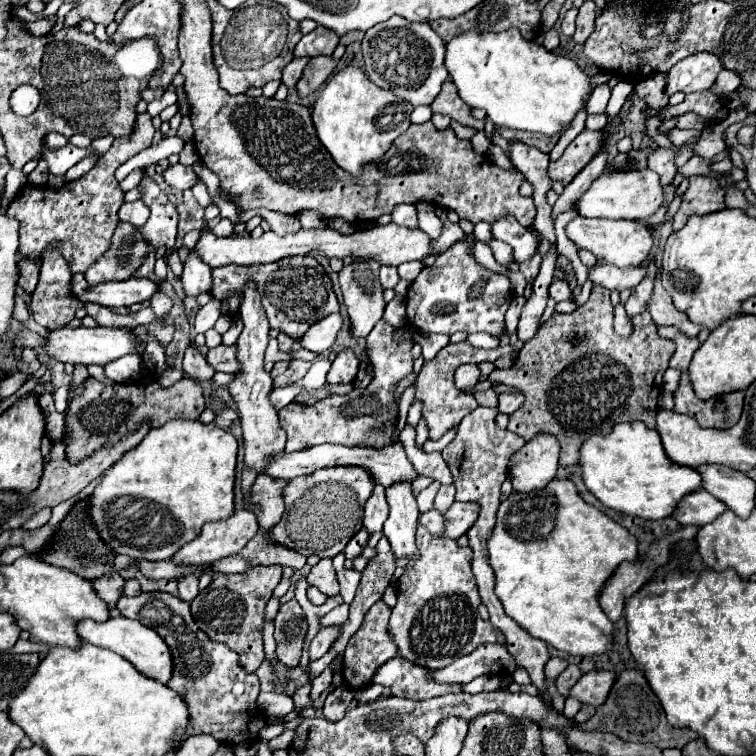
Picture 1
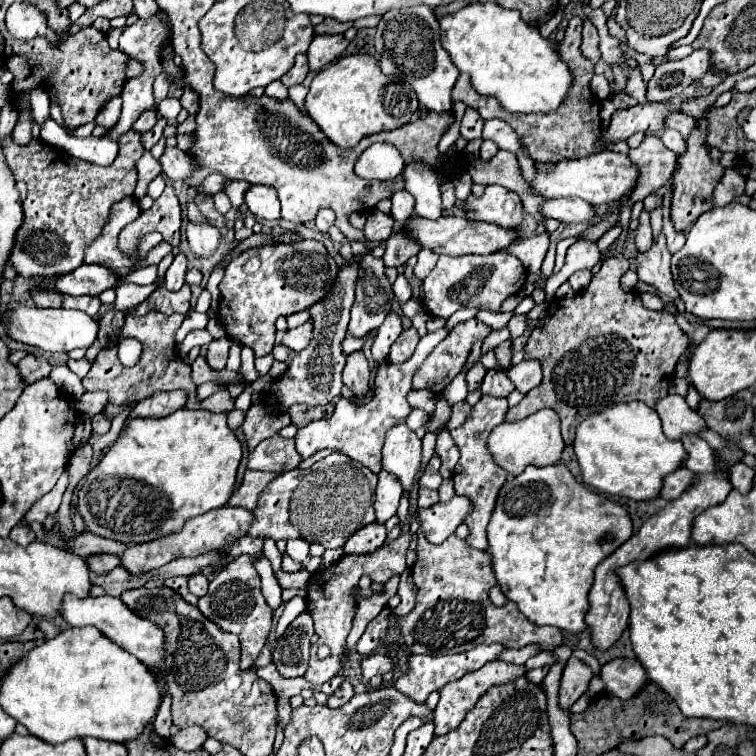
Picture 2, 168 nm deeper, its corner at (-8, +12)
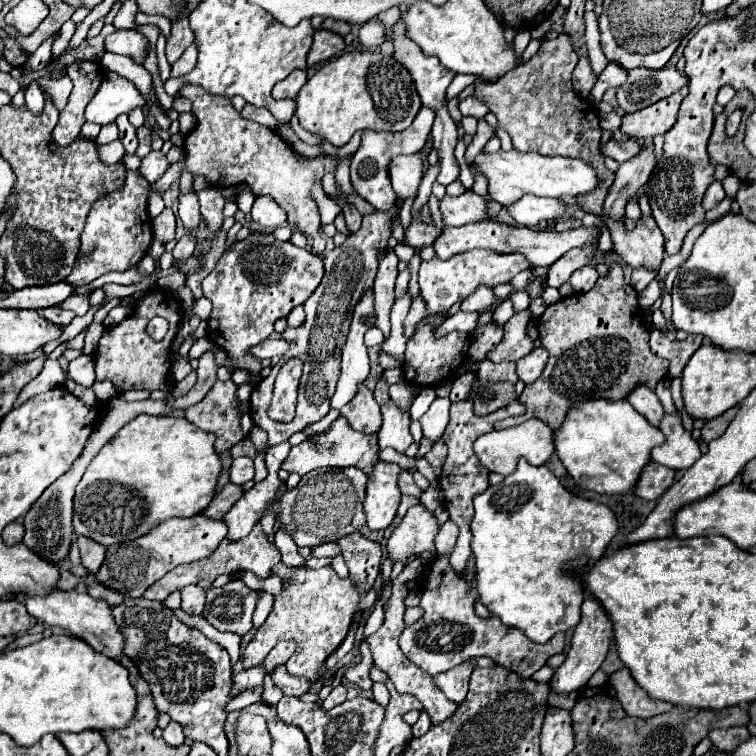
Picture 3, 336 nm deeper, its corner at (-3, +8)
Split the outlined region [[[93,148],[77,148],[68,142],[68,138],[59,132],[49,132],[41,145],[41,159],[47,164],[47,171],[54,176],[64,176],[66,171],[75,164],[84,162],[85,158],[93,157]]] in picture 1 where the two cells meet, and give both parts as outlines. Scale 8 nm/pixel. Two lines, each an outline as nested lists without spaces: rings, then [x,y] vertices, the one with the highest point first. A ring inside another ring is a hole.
[[[49,132],[46,134],[45,142],[49,146],[49,149],[57,149],[69,145],[68,138],[59,134],[59,132]]]
[[[45,141],[41,145],[41,159],[47,164],[47,171],[54,176],[64,176],[66,171],[75,164],[84,162],[85,158],[93,157],[95,151],[93,148],[77,148],[76,146],[67,145],[57,149],[49,149]]]

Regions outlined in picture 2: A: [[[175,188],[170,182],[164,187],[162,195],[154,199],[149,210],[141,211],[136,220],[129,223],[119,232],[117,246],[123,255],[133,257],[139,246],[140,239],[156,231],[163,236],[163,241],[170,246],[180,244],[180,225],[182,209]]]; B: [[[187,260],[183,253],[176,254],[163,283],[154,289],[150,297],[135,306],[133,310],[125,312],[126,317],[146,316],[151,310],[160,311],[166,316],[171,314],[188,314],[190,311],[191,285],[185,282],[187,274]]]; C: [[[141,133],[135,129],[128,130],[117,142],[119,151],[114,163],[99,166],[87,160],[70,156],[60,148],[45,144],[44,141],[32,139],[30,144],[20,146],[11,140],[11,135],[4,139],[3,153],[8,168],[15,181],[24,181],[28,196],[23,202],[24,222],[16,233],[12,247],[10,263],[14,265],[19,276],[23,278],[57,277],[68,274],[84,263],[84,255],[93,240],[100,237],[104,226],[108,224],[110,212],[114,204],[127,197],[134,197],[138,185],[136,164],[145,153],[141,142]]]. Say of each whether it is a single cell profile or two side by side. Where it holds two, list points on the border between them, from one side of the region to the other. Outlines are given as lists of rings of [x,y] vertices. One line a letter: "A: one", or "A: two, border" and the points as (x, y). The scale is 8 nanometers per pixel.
A: one
B: two, border (185, 283), (178, 291), (170, 291), (161, 284)
C: one

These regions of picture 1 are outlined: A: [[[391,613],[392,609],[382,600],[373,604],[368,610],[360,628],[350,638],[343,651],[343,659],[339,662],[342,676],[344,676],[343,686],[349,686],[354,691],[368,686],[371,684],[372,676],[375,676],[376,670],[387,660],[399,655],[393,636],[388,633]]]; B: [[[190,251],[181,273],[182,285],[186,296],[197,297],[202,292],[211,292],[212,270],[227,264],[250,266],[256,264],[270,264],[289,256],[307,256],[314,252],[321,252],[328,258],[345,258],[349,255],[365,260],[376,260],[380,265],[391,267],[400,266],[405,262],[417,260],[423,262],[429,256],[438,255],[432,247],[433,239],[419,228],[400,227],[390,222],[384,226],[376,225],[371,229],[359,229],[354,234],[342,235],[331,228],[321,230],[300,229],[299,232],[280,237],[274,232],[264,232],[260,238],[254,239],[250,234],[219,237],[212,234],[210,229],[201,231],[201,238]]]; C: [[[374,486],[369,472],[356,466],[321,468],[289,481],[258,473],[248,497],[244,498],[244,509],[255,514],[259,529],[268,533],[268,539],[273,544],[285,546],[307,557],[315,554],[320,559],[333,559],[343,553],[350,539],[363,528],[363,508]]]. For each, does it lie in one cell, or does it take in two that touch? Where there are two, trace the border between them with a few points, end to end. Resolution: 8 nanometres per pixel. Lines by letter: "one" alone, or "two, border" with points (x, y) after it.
A: one
B: two, border (193, 251), (209, 267), (213, 268)
C: two, border (288, 481), (282, 489), (283, 513), (278, 522), (266, 532)

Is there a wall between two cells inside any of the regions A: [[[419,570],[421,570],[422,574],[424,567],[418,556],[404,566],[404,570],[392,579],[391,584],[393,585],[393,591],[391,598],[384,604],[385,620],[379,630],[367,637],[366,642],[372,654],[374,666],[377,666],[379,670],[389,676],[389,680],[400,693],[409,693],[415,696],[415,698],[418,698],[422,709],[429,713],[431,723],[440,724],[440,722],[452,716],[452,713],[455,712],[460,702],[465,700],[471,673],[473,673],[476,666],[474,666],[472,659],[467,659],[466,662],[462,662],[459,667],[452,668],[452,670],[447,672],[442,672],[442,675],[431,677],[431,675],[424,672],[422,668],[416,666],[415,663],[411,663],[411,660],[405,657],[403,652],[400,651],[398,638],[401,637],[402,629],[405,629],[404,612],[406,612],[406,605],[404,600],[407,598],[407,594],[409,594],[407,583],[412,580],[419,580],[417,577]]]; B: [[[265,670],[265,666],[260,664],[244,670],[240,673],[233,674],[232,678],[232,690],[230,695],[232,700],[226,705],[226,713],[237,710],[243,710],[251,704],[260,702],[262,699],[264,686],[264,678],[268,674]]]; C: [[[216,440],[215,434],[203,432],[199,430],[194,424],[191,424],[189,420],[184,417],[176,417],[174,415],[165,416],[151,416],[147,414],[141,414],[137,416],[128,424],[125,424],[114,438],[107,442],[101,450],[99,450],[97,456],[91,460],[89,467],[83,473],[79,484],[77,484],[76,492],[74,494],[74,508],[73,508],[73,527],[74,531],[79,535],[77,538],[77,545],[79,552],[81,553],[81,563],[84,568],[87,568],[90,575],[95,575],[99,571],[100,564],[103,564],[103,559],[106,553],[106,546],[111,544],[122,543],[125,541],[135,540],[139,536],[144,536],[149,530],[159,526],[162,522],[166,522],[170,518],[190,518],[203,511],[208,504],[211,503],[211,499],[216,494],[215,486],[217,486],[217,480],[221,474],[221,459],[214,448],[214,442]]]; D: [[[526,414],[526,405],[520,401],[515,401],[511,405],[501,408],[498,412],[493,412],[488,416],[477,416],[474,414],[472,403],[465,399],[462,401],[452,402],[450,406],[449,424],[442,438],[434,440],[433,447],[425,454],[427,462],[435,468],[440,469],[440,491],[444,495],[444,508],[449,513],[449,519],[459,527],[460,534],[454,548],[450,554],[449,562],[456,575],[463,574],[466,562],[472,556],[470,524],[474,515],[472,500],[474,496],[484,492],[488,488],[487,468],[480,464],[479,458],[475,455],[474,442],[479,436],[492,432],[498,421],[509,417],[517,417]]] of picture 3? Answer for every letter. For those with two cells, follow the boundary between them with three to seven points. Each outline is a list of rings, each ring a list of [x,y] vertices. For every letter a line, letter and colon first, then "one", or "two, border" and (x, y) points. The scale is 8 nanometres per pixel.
A: two, border (434, 677), (433, 681), (440, 690), (449, 699), (458, 704)
B: two, border (261, 685), (247, 687), (232, 698)
C: two, border (79, 535), (90, 537), (105, 547)
D: two, border (442, 437), (447, 446), (447, 454), (440, 468)

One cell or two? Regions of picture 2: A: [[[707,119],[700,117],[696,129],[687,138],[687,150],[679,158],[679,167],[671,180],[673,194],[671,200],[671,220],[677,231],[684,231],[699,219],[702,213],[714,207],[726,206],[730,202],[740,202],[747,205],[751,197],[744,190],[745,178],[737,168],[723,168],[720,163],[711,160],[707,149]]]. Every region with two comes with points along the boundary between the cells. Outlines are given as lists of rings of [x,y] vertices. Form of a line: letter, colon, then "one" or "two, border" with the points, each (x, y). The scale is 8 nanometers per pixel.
A: two, border (723, 168), (722, 175), (713, 192), (715, 206)

